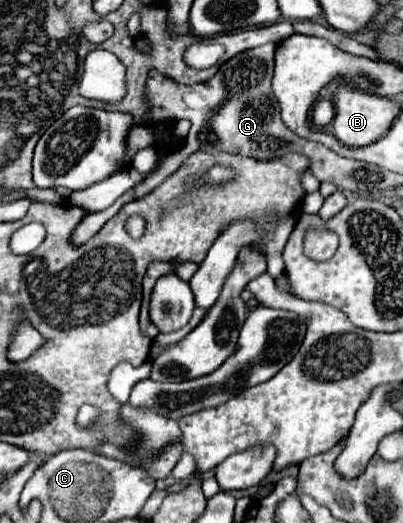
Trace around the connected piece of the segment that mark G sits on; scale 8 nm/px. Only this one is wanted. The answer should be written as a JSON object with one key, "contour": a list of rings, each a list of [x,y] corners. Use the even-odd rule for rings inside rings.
{"contour":[[[263,44],[253,50],[239,52],[231,60],[227,60],[211,80],[195,86],[183,86],[173,82],[171,78],[165,78],[157,70],[149,70],[147,76],[147,104],[151,104],[151,112],[143,116],[147,124],[161,122],[161,120],[179,120],[187,118],[191,120],[189,140],[185,140],[185,146],[181,146],[173,156],[169,156],[155,174],[151,174],[147,180],[137,184],[135,188],[127,190],[115,204],[117,210],[125,206],[131,200],[139,200],[147,196],[147,192],[153,192],[159,184],[163,184],[171,174],[179,170],[183,160],[193,154],[195,150],[209,150],[209,152],[239,152],[243,156],[259,158],[259,160],[271,160],[275,156],[283,156],[287,152],[297,152],[307,156],[309,170],[319,182],[331,182],[339,184],[343,176],[351,176],[351,164],[343,164],[343,158],[329,150],[327,146],[303,140],[291,132],[281,116],[279,116],[279,104],[271,92],[271,78],[273,78],[273,52],[275,44]]]}

